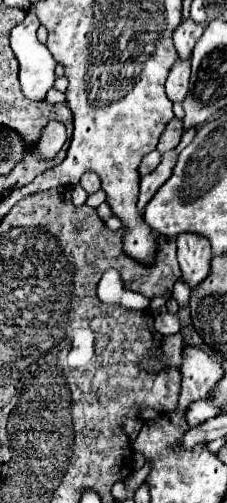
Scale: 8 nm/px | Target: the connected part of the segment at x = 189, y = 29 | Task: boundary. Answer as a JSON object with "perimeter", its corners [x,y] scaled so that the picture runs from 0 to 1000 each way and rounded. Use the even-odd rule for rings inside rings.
{"perimeter":[[[828,34],[819,42],[802,42],[802,46],[767,58],[758,78],[767,78],[775,101],[784,101],[784,109],[793,109],[802,117],[828,117],[828,113],[837,113],[837,105],[846,105],[846,97],[855,97],[855,85],[881,78],[890,62],[899,62],[899,50],[855,46],[837,34]]]}

